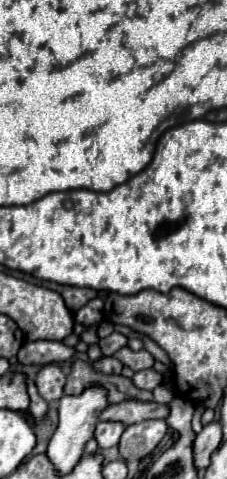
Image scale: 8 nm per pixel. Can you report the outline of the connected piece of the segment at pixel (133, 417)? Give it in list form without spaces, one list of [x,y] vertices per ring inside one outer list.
[[[126,400],[120,404],[108,406],[100,420],[120,420],[126,426],[144,422],[150,418],[168,418],[170,408],[168,404],[158,404],[158,402],[140,402],[140,400]]]

